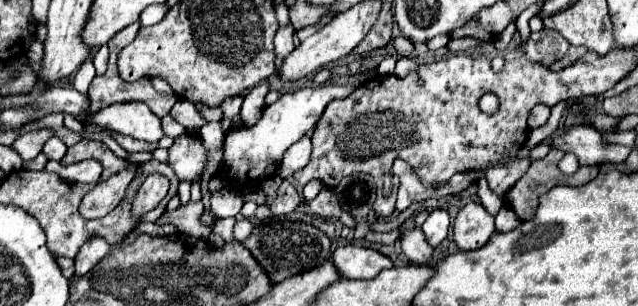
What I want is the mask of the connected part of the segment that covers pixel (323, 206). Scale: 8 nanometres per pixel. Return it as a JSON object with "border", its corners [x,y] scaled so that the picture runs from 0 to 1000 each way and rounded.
{"border":[[[508,611],[508,618],[502,624],[502,637],[498,637],[492,657],[486,657],[483,670],[486,670],[486,690],[489,690],[489,696],[495,696],[495,703],[502,703],[502,709],[508,709],[508,716],[524,709],[524,716],[533,716],[533,722],[536,722],[542,742],[549,742],[549,748],[558,742],[558,716],[555,716],[545,690],[539,690],[539,683],[533,676],[530,644],[527,644],[514,611]]]}

